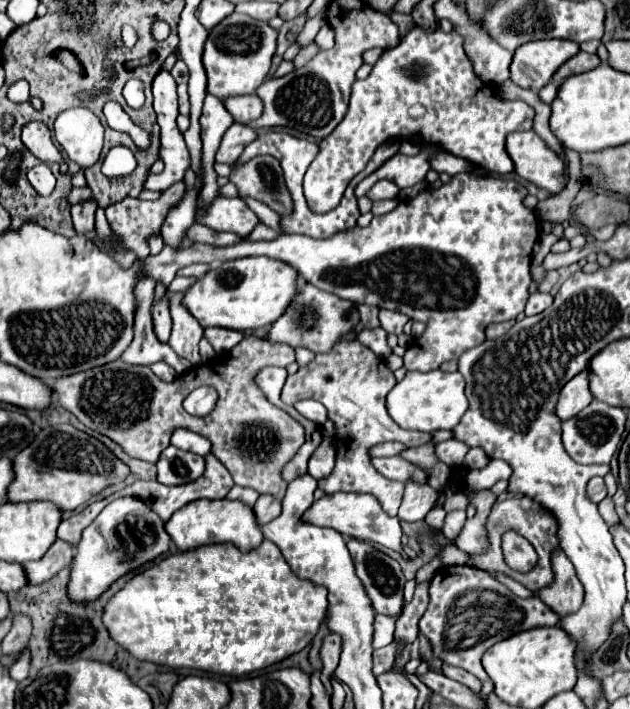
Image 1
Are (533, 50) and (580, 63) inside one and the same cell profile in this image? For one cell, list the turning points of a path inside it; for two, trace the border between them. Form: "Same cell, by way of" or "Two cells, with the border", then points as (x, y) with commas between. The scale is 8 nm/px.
Two cells, with the border (551, 82), (554, 73), (568, 59), (571, 59), (581, 51)

